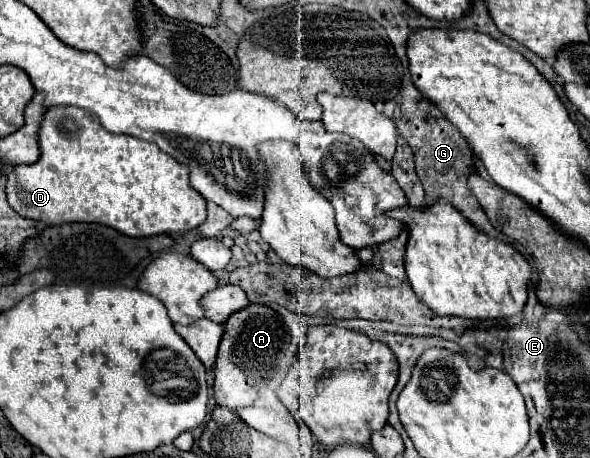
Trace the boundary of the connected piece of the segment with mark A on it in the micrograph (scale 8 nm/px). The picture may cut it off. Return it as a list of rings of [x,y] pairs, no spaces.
[[[249,304],[247,308],[235,312],[225,322],[225,334],[219,346],[217,362],[215,362],[215,400],[219,406],[225,406],[229,410],[239,410],[245,406],[251,406],[259,396],[259,386],[265,380],[267,372],[273,370],[285,350],[289,348],[291,332],[283,318],[269,306],[263,304]]]

